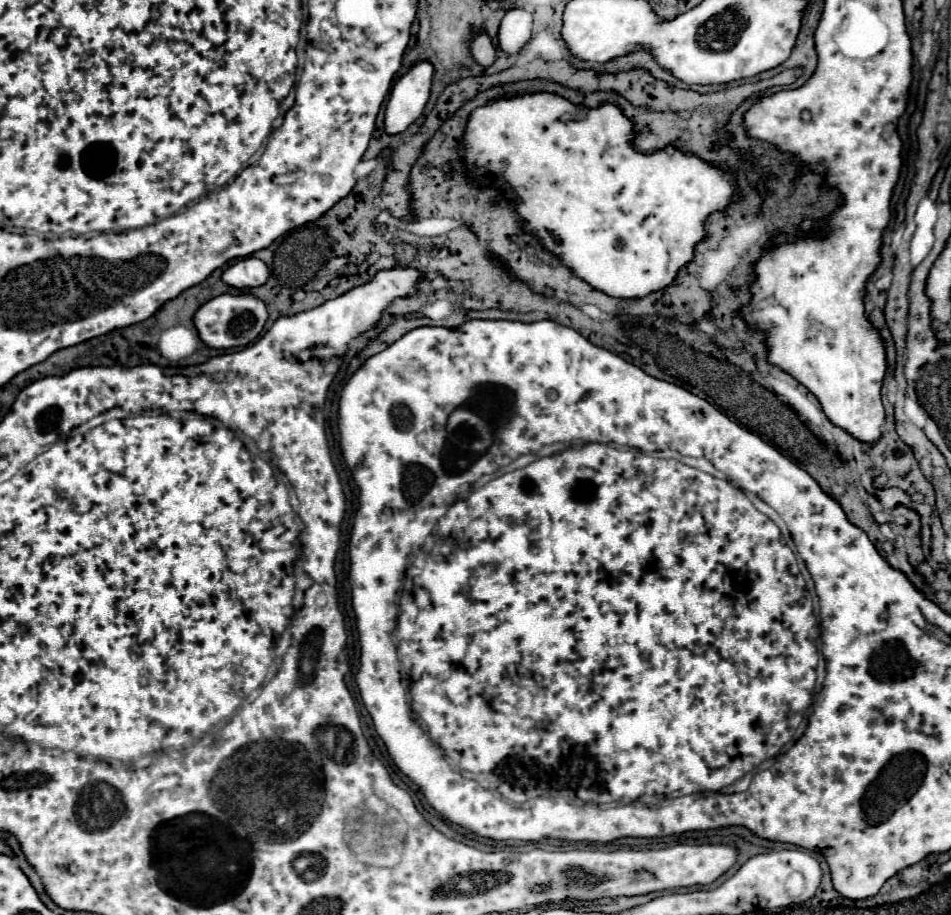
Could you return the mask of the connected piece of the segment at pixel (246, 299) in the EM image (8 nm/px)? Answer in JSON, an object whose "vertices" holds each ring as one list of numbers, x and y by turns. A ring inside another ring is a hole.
{"vertices":[[224,293,220,297,210,299,204,303,196,315,194,315,194,325,198,329,200,339,214,349,232,349,232,347,246,347,250,345,262,331,264,323,268,319,266,305,254,297,254,295,230,295]]}

